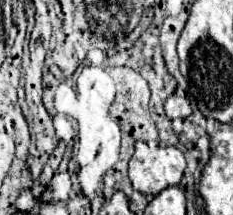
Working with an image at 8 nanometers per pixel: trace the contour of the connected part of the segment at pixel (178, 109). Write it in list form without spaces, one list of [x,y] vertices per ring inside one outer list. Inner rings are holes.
[[[174,93],[174,95],[168,97],[164,109],[166,109],[166,115],[170,119],[184,119],[184,117],[188,117],[192,113],[186,95],[178,95],[178,93]]]

